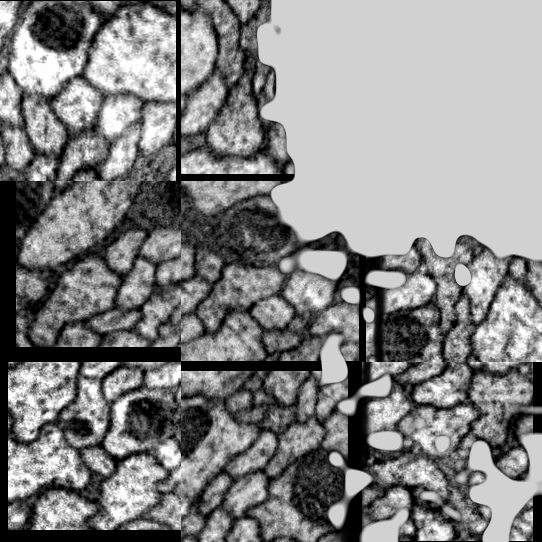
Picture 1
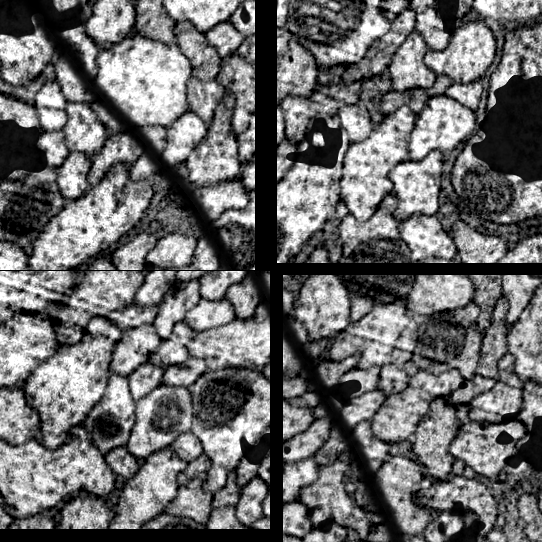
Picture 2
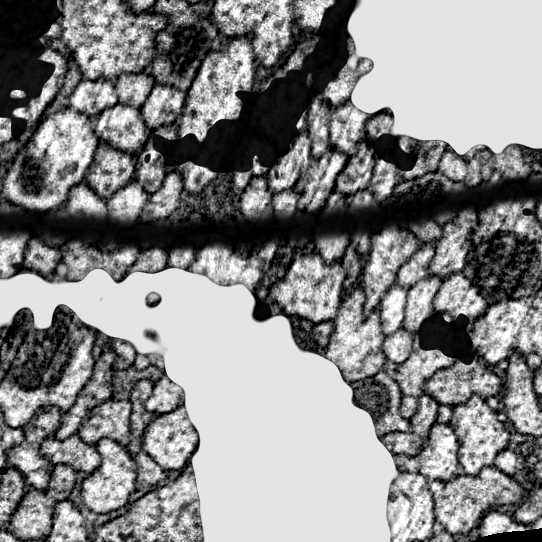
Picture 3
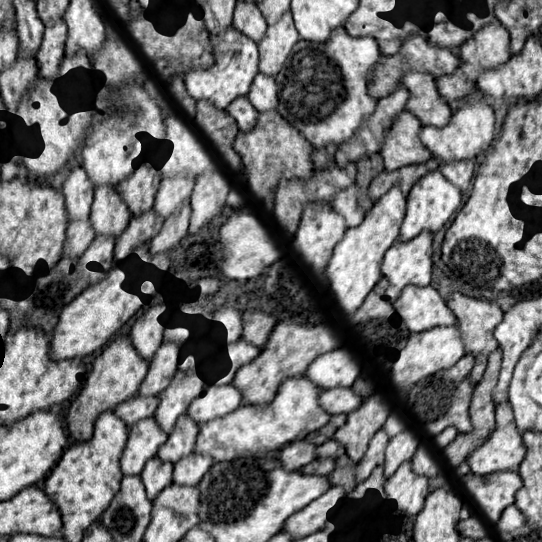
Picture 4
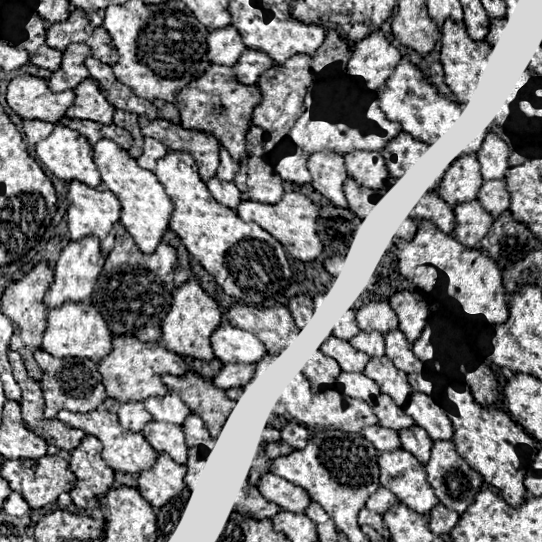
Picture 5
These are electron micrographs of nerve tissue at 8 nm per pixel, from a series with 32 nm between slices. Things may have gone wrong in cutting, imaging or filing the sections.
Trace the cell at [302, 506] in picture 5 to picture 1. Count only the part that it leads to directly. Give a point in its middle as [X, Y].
[263, 450]

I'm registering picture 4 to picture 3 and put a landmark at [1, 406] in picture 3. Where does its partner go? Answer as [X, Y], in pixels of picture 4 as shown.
[350, 35]

